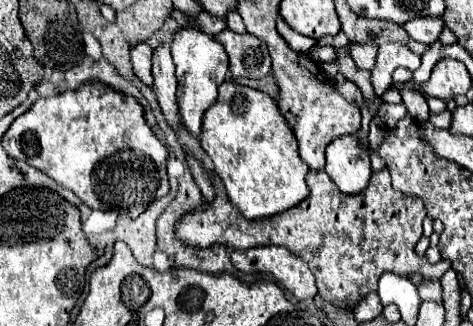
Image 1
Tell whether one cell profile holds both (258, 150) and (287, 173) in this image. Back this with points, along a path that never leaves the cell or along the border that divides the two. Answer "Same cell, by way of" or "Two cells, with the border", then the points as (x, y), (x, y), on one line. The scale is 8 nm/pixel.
Same cell, by way of (284, 166)

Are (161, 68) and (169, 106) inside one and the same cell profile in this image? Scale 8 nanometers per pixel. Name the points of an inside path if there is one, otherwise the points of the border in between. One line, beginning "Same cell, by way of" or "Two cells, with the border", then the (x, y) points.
Same cell, by way of (164, 86)

